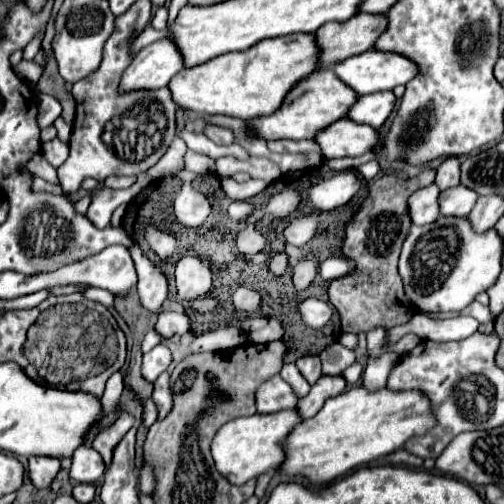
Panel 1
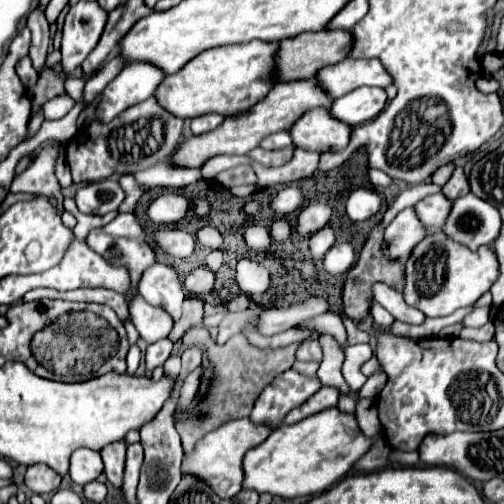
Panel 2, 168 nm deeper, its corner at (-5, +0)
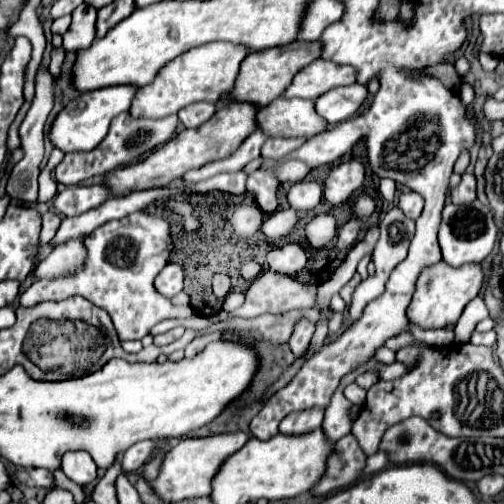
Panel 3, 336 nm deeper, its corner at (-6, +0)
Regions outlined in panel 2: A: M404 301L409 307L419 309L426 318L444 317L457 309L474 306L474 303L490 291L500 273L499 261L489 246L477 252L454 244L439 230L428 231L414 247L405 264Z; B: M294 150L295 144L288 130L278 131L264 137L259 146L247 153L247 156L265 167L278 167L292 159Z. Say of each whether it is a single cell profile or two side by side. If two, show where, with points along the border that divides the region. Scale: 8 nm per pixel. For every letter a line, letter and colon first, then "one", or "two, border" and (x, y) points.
A: one
B: two, border (292, 144), (272, 149), (261, 148), (259, 145)

